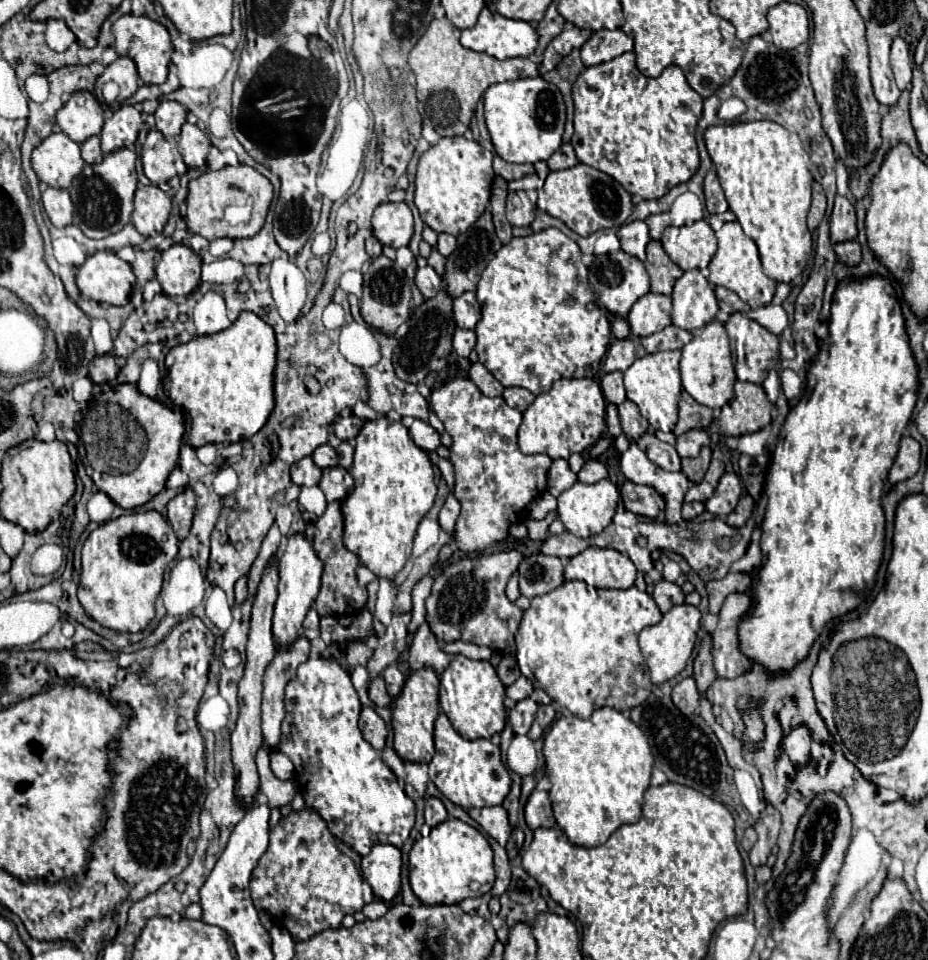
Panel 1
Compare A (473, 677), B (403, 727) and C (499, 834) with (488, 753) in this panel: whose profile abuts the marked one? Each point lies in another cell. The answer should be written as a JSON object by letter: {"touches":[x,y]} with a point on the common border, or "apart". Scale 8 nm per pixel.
{"A":{"touches":[458,732]},"B":{"touches":[433,738]},"C":{"touches":[484,806]}}

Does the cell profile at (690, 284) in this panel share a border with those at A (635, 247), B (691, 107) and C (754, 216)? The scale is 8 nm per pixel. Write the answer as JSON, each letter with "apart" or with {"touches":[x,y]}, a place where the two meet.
{"A":"apart","B":"apart","C":"apart"}

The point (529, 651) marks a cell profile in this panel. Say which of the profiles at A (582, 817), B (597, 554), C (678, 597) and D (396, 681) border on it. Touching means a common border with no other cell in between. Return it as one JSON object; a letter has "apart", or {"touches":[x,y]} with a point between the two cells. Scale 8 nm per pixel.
{"A":{"touches":[595,710]},"B":{"touches":[597,587]},"C":{"touches":[656,604]},"D":"apart"}

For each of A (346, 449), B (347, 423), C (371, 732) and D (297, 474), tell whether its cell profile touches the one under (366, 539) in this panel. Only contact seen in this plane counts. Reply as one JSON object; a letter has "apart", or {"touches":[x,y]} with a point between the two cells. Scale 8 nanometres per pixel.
{"A":{"touches":[353,455]},"B":{"touches":[360,430]},"C":"apart","D":"apart"}

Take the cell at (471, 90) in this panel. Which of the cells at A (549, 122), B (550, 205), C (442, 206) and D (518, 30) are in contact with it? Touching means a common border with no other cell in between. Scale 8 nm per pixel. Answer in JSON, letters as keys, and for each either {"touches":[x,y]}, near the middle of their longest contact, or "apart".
{"A":{"touches":[507,80]},"B":"apart","C":{"touches":[453,136]},"D":{"touches":[486,52]}}

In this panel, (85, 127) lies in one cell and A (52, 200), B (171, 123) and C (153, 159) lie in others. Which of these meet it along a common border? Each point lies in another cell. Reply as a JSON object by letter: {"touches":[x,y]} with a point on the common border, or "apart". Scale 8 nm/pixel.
{"A":"apart","B":"apart","C":"apart"}

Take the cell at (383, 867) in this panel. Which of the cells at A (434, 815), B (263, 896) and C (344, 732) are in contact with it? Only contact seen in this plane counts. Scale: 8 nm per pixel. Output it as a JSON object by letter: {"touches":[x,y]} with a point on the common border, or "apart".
{"A":"apart","B":{"touches":[365,878]},"C":{"touches":[381,842]}}

